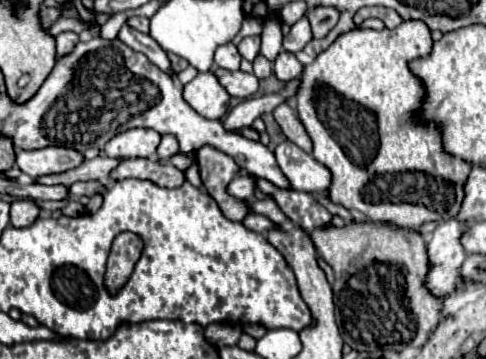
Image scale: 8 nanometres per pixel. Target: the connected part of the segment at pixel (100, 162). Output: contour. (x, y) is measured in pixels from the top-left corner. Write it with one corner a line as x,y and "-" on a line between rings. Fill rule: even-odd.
98,156
94,160
86,160
84,164
76,166
74,170
68,170
68,172
62,172
62,174
52,174
52,176
40,176
36,178
34,182
38,184
64,184
64,186
70,186
74,182
88,182
88,180
106,180
110,170
114,166
118,166
120,160
114,160
114,158
108,158
108,156

